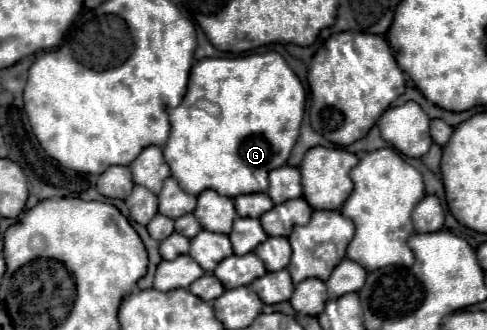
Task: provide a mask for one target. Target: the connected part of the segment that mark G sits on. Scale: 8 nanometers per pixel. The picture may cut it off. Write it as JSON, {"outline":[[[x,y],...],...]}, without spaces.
{"outline":[[[276,51],[196,61],[190,71],[184,101],[180,107],[168,109],[172,125],[170,139],[160,147],[172,177],[178,179],[178,185],[190,195],[200,195],[204,189],[214,189],[226,197],[266,191],[268,173],[286,165],[298,139],[305,103],[306,91],[302,91],[300,79]]]}

